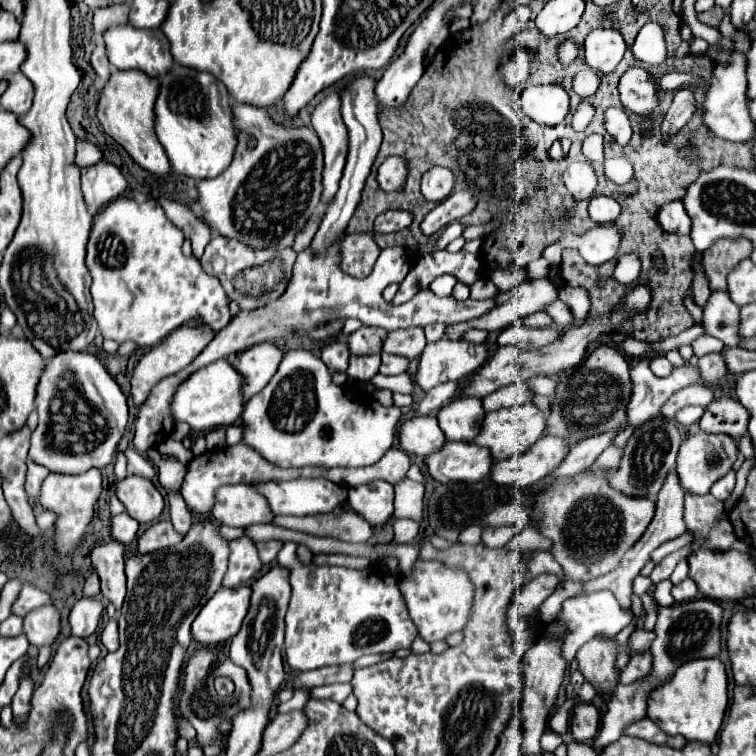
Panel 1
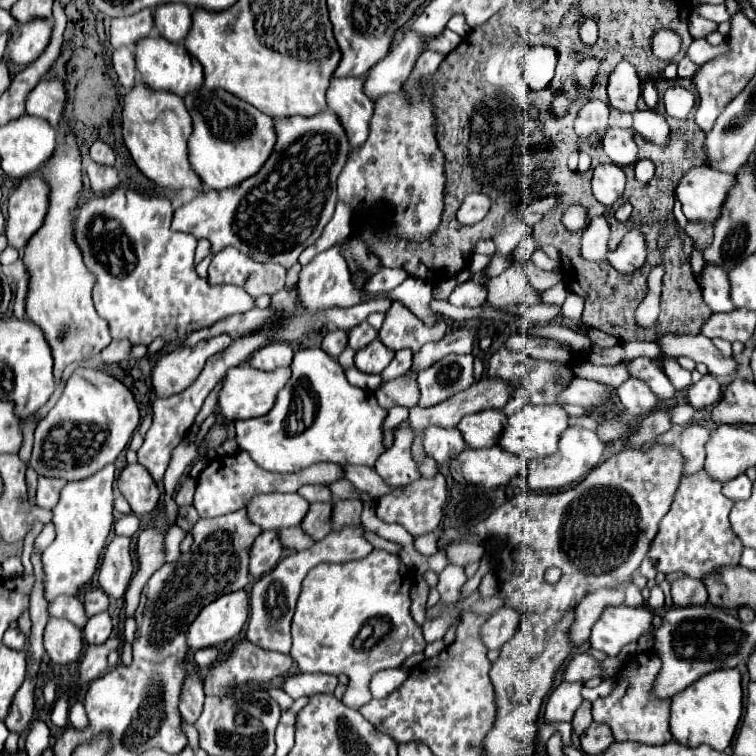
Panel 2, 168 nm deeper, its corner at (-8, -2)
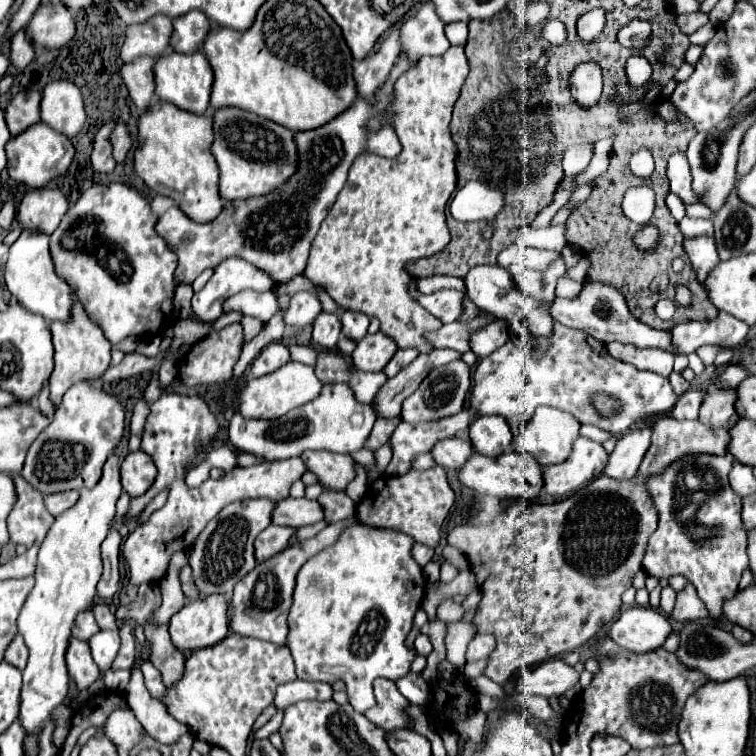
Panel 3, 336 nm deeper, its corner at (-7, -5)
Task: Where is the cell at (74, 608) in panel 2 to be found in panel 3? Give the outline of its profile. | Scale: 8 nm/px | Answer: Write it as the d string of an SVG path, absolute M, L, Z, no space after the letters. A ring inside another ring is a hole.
M87 610L87 612L79 614L79 618L77 618L75 626L73 626L73 638L87 642L87 640L89 640L93 634L97 634L97 632L99 632L99 626L97 626L97 622L95 622L93 612Z

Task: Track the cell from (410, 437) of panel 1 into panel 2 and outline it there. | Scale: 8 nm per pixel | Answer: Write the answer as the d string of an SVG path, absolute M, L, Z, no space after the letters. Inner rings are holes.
M428 427L424 429L424 451L436 463L450 463L466 447L458 429Z

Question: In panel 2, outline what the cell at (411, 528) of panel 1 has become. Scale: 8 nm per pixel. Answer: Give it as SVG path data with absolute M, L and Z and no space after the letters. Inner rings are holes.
M438 473L434 479L418 479L406 487L392 489L380 503L376 505L378 519L386 523L400 523L412 537L420 537L438 527L442 519L442 505L446 501L446 481Z

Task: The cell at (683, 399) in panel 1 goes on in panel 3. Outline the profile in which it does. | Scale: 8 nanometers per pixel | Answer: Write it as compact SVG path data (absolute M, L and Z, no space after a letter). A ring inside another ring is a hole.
M633 428L627 434L619 436L617 446L611 452L603 474L615 480L631 480L639 470L649 442L651 428Z

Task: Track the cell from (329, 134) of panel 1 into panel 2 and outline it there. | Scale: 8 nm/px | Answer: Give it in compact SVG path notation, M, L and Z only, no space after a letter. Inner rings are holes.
M364 77L332 79L326 89L326 109L330 109L344 127L350 151L366 143L374 111L374 105L368 103L368 99L364 99L360 83L364 83Z

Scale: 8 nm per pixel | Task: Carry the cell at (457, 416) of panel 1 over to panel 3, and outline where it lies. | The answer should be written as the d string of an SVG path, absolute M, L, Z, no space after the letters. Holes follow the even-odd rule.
M481 416L469 426L469 440L483 456L499 456L509 450L513 432L501 416Z

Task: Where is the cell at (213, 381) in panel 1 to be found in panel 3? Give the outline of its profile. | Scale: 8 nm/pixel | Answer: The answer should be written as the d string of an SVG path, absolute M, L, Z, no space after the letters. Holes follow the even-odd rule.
M291 360L285 366L281 366L279 370L275 370L273 374L249 380L241 388L241 392L239 392L239 412L245 418L265 418L265 420L281 418L289 410L299 408L299 406L307 404L309 400L317 398L319 392L321 392L321 388L323 388L323 384L315 376L313 366L307 366L307 364Z

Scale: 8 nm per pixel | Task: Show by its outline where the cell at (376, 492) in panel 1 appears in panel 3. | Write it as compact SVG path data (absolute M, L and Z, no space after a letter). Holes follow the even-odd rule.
M307 450L301 454L307 470L313 472L323 484L347 488L353 480L353 458L347 454L335 454L327 450Z

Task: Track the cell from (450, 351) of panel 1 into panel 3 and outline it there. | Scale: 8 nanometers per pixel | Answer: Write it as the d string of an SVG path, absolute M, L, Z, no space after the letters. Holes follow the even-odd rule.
M453 360L445 366L435 368L423 382L421 386L403 402L401 406L401 420L409 422L409 424L419 424L419 422L433 422L433 420L441 420L447 416L453 416L457 412L463 410L465 398L467 398L467 390L471 386L469 380L469 366L461 360Z

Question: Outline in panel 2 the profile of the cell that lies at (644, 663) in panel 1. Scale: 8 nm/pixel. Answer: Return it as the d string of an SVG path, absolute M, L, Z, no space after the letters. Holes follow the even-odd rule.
M638 653L620 669L620 683L607 697L596 699L592 705L594 721L606 723L618 741L638 741L646 745L664 745L672 741L669 718L671 700L652 699L650 689L660 671L660 659L654 653Z

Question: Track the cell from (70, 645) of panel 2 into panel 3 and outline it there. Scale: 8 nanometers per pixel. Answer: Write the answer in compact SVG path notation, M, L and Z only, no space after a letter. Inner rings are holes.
M71 638L71 646L67 650L67 668L77 690L89 688L101 676L99 666L91 658L89 644L79 642L77 638Z

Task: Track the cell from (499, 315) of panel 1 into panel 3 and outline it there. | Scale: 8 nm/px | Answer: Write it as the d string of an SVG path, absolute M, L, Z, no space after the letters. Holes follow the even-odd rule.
M433 350L429 354L419 354L409 366L405 366L397 376L389 378L383 384L383 390L377 392L373 400L375 416L377 418L395 418L401 410L403 400L417 390L423 378L433 370L451 360L459 360L461 354L455 350Z

